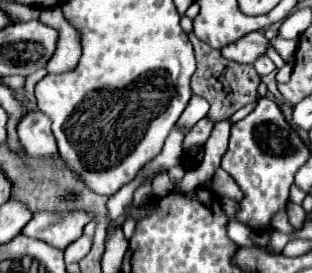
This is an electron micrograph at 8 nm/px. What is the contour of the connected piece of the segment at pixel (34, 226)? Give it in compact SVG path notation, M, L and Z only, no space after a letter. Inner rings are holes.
M39 212L21 230L25 236L43 240L55 248L67 248L83 232L83 226L91 220L87 212Z

